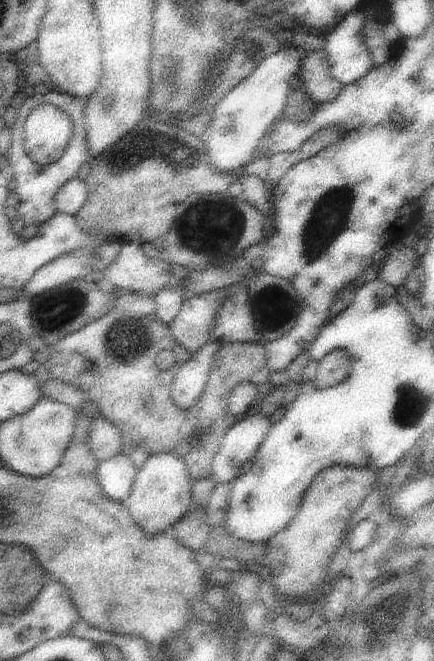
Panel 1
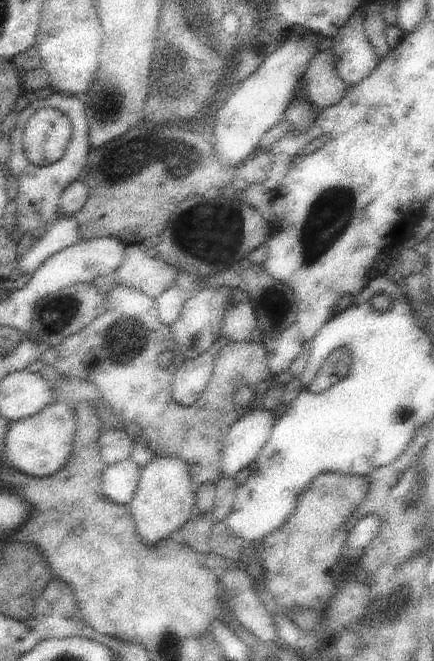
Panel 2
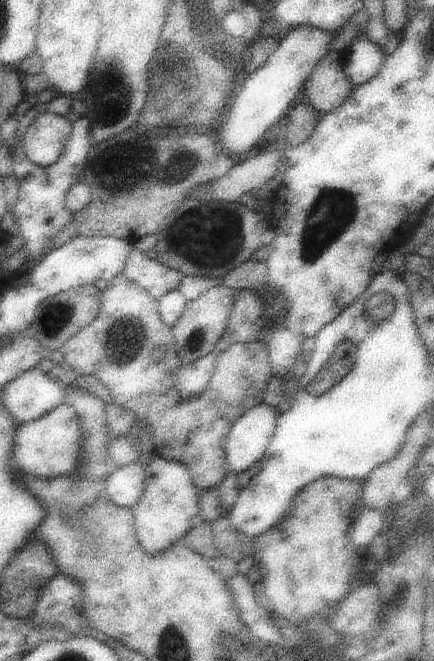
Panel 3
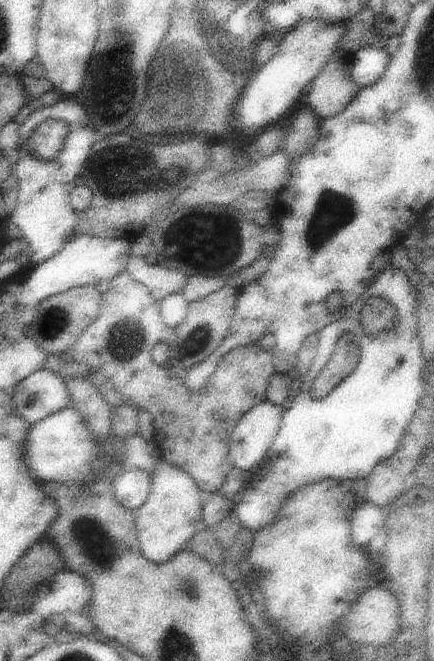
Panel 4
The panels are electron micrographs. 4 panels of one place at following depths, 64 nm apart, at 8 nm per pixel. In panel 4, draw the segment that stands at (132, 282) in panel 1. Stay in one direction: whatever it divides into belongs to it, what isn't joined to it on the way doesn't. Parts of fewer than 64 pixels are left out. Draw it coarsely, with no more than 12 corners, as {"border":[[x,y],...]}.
{"border":[[129,254],[125,270],[157,300],[181,294],[187,276]]}

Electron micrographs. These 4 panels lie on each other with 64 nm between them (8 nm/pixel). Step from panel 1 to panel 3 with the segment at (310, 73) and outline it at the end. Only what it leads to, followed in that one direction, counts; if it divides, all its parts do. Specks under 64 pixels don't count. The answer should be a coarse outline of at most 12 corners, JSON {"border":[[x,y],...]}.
{"border":[[329,52],[305,82],[319,116],[339,110],[353,88],[345,52]]}

